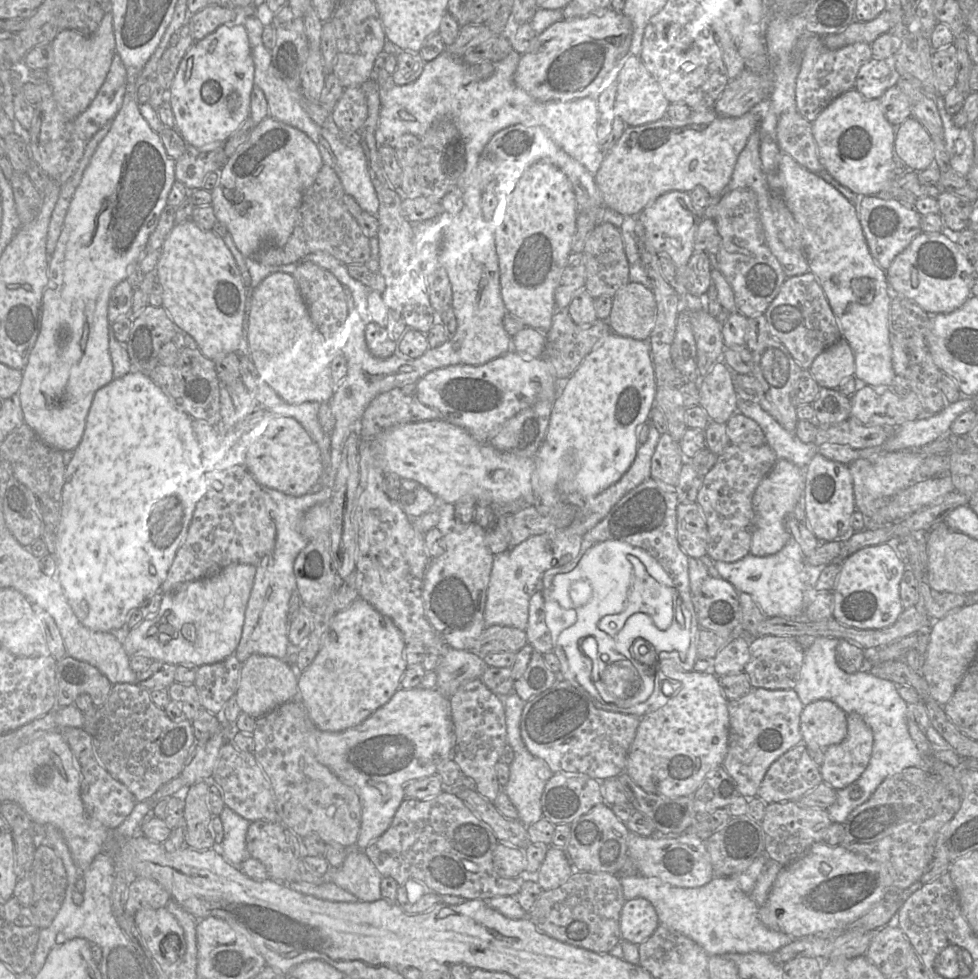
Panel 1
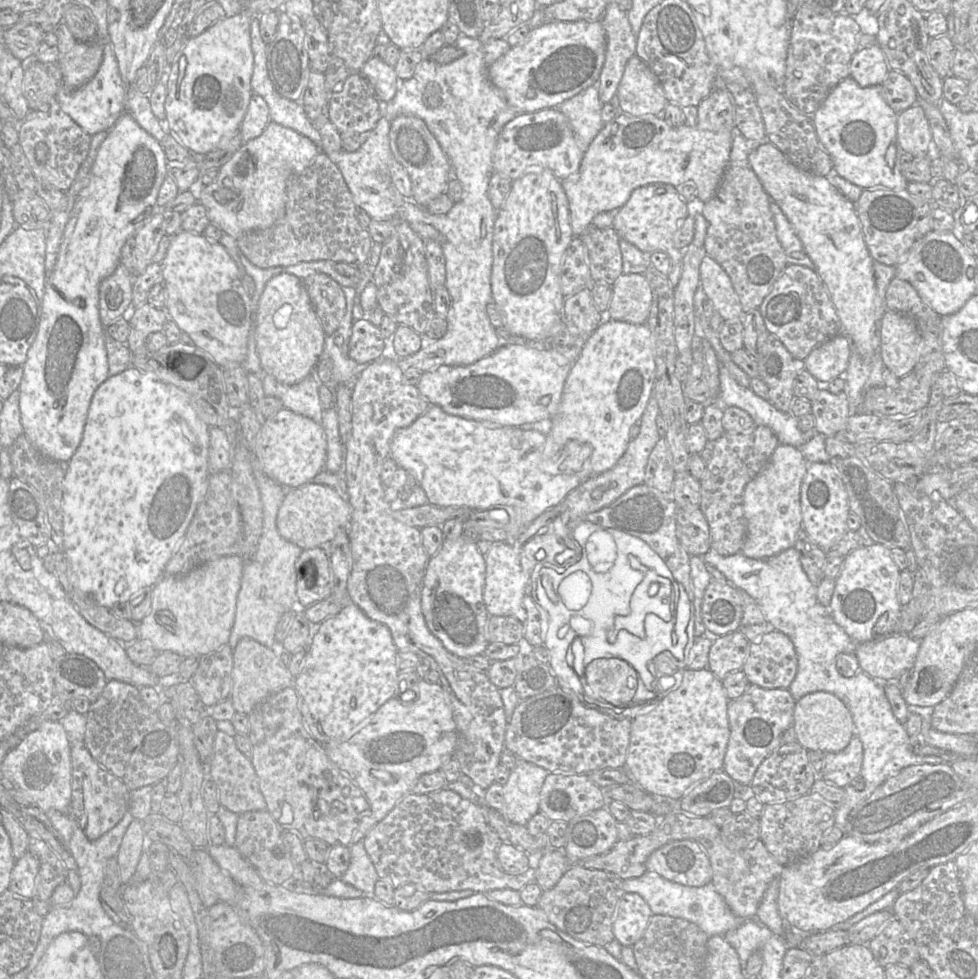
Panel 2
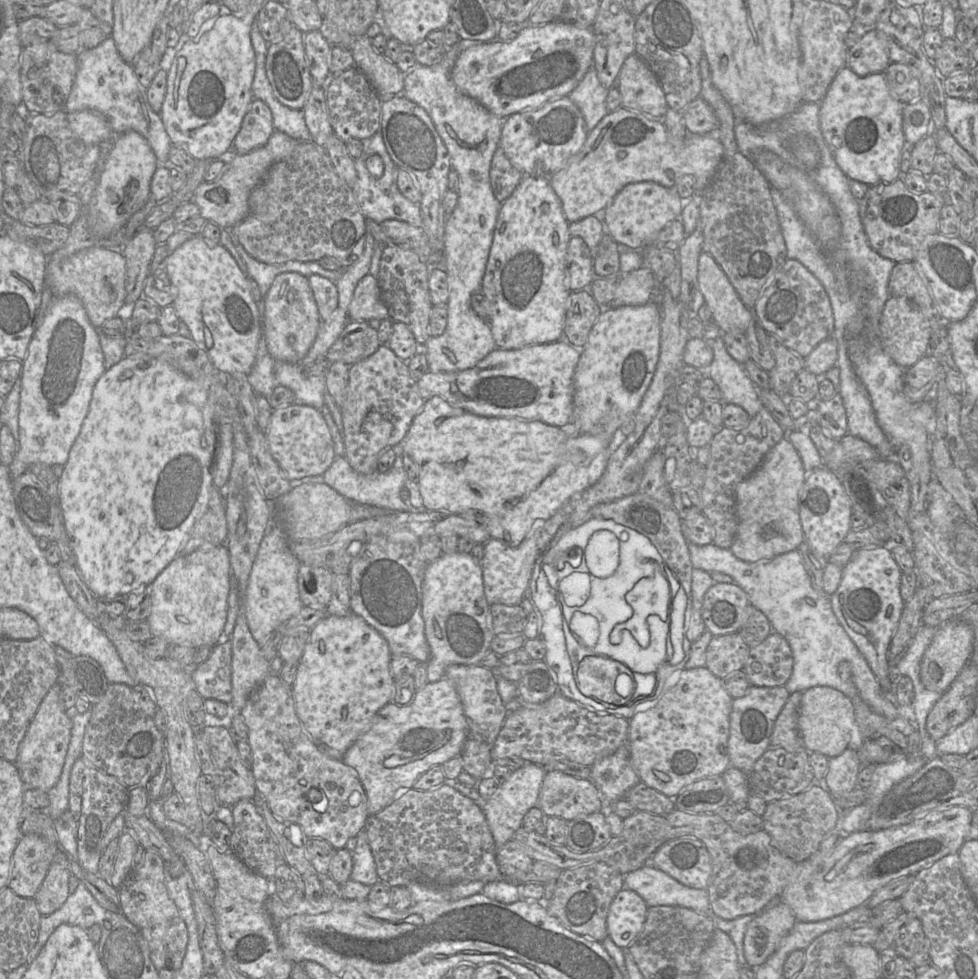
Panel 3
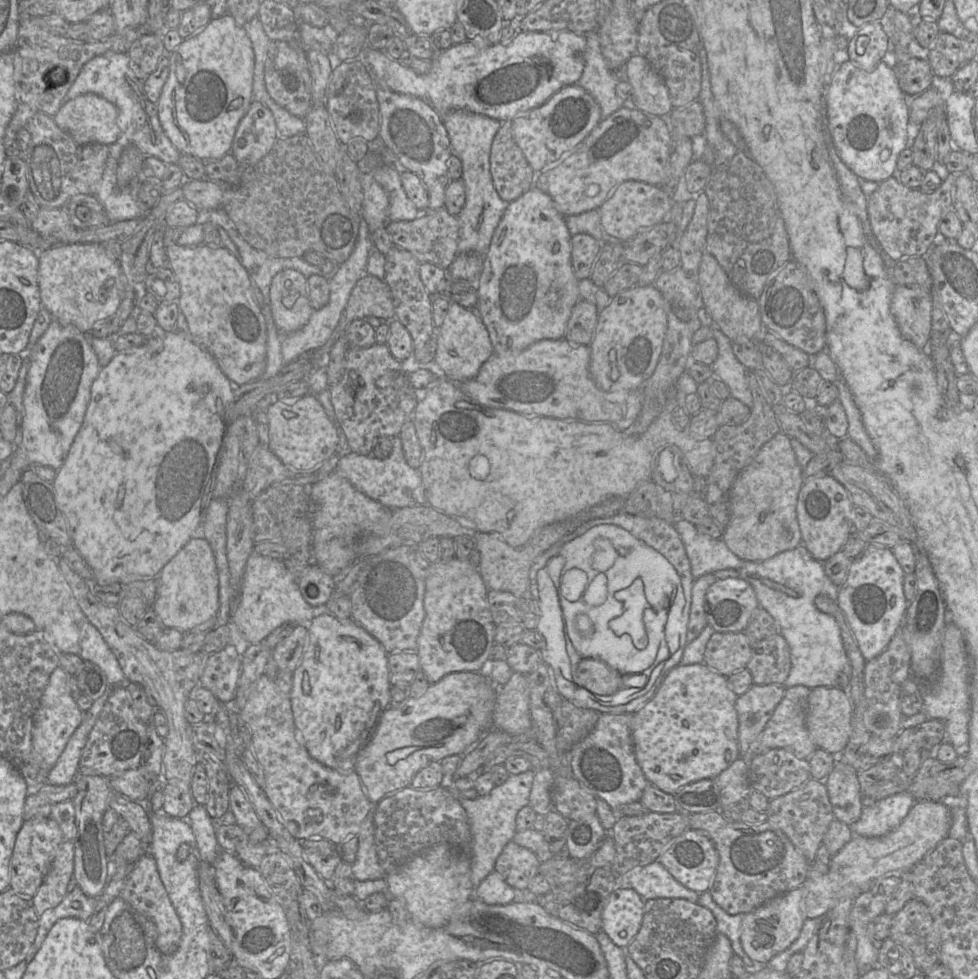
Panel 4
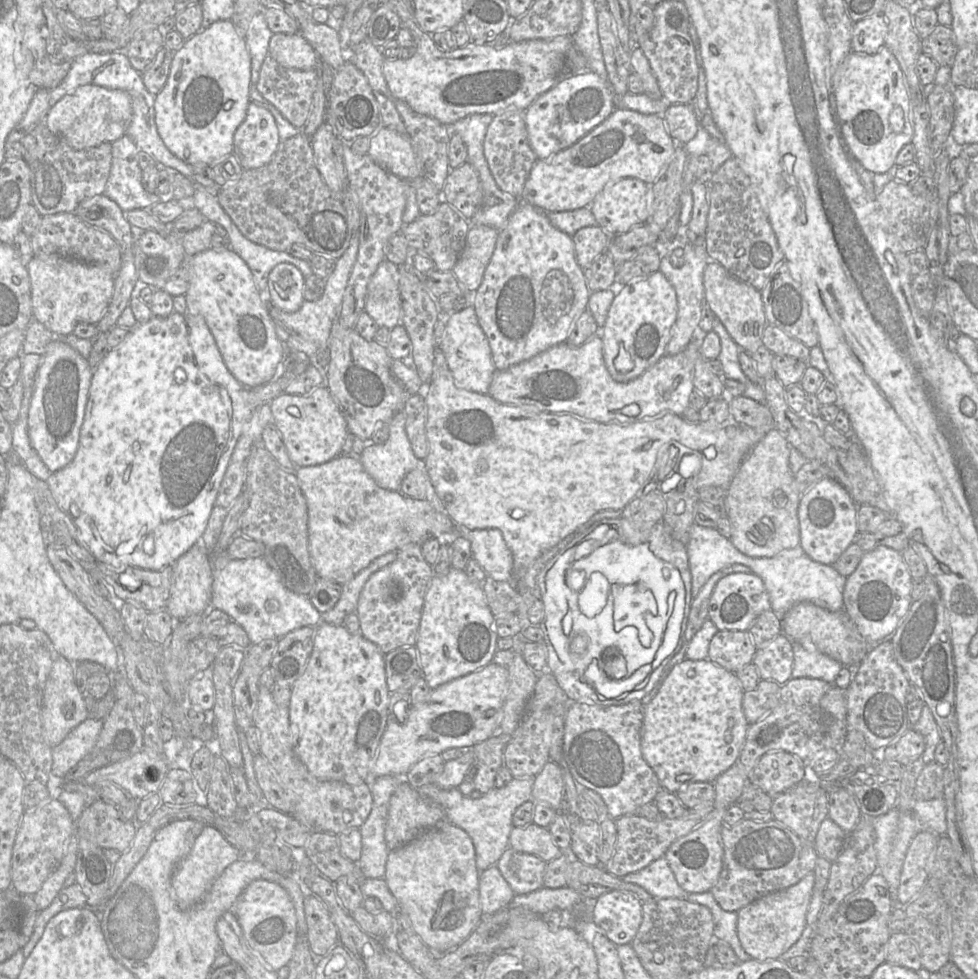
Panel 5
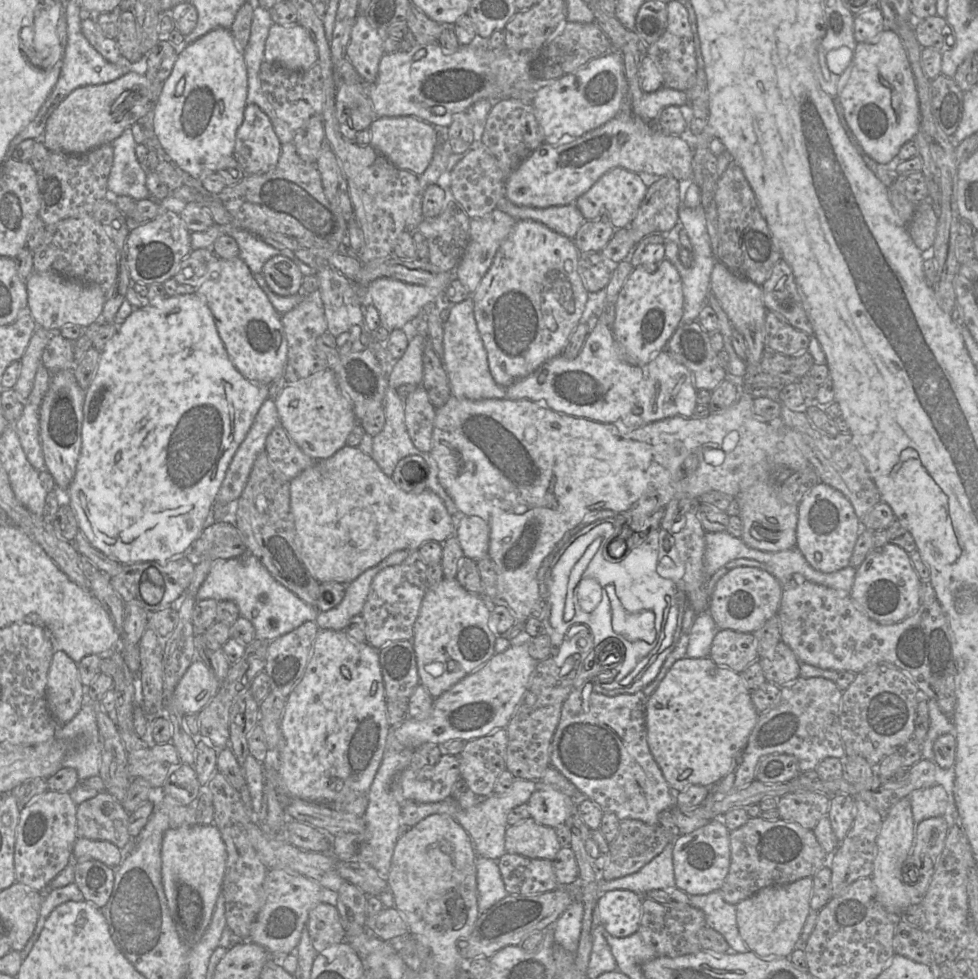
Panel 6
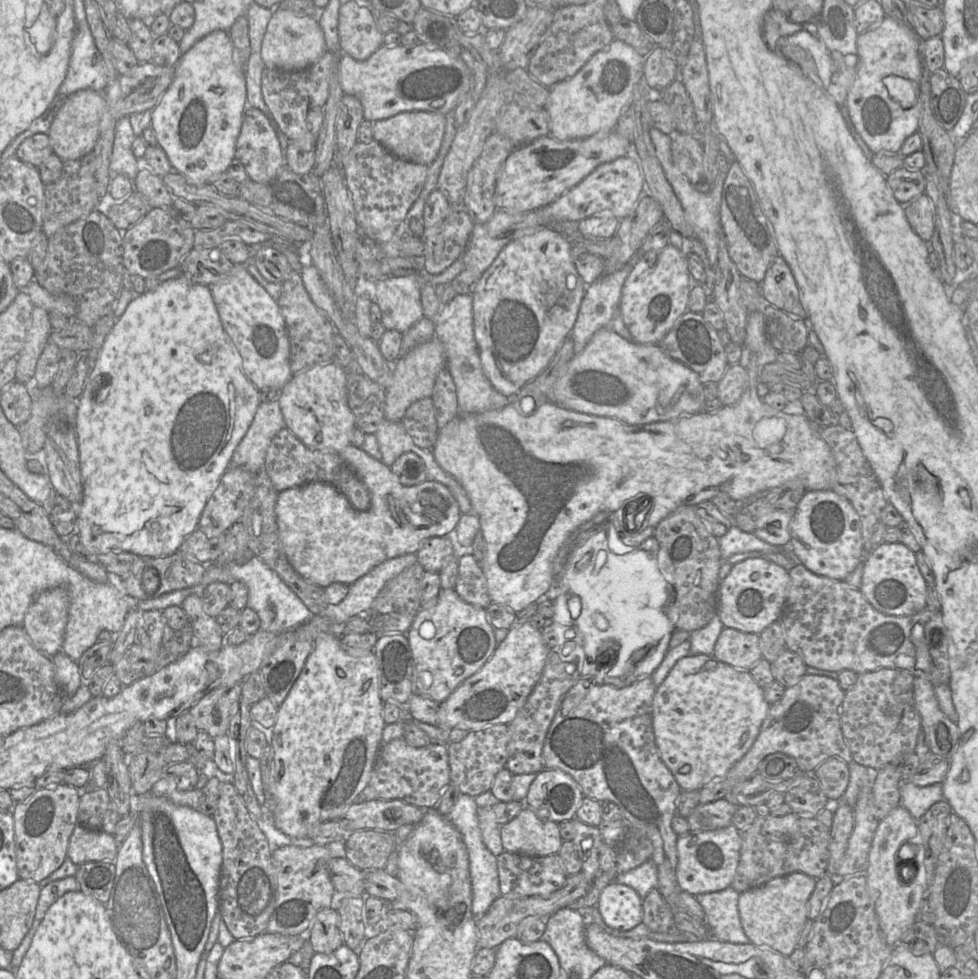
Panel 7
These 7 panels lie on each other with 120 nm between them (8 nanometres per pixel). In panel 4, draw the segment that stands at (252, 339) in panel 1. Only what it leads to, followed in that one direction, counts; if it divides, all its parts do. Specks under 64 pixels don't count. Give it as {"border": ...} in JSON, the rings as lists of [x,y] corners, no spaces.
{"border":[[[297,270],[278,272],[270,287],[270,307],[281,334],[303,328],[314,309],[308,296],[307,278]]]}

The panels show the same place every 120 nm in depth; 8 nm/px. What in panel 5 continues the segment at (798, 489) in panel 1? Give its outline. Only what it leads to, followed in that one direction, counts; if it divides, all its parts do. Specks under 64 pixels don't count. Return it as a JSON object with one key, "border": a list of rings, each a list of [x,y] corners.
{"border":[[[770,430],[749,452],[749,454],[742,461],[739,469],[735,473],[734,477],[730,481],[728,487],[725,490],[725,497],[722,513],[725,514],[731,524],[731,537],[730,541],[732,544],[743,554],[749,557],[766,557],[771,558],[785,549],[793,549],[800,545],[800,526],[798,520],[798,507],[800,502],[800,497],[802,494],[799,493],[796,482],[795,474],[793,474],[789,467],[789,455],[790,455],[790,445],[784,436],[777,430]]]}

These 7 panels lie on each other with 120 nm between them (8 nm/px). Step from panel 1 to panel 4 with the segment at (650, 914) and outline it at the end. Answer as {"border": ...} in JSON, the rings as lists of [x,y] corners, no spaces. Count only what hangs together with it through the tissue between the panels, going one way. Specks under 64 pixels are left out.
{"border":[[[620,886],[608,896],[601,914],[601,930],[615,945],[625,949],[638,933],[644,901],[628,886]]]}

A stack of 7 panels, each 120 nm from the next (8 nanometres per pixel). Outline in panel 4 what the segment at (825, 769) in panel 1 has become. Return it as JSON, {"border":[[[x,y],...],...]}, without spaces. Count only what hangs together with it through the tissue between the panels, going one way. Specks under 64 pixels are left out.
{"border":[[[838,757],[824,783],[835,819],[850,826],[860,818],[863,809],[861,788],[857,771]]]}

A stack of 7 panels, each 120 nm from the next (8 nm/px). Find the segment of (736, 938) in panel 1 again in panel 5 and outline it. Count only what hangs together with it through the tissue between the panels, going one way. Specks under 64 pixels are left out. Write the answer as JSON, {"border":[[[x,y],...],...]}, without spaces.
{"border":[[[663,856],[647,867],[622,877],[625,881],[639,885],[653,898],[687,899],[688,894],[679,886]]]}

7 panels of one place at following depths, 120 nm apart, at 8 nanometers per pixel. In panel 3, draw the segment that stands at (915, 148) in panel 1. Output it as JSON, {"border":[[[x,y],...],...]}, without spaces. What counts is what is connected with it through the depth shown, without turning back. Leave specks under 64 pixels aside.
{"border":[[[918,99],[905,104],[903,108],[902,127],[908,146],[913,146],[932,132],[932,116],[929,107]]]}

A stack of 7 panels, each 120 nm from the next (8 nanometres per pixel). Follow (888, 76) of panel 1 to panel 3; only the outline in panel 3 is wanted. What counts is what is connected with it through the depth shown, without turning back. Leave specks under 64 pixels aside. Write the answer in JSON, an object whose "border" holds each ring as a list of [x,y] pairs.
{"border":[[[871,28],[848,49],[846,65],[858,76],[865,77],[885,72],[890,62],[884,35]]]}

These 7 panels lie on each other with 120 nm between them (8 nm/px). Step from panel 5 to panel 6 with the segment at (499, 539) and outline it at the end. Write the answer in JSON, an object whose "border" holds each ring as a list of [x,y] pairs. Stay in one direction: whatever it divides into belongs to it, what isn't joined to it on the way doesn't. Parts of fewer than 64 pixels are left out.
{"border":[[[461,516],[454,534],[459,540],[464,556],[477,562],[489,557],[490,529],[478,516]]]}

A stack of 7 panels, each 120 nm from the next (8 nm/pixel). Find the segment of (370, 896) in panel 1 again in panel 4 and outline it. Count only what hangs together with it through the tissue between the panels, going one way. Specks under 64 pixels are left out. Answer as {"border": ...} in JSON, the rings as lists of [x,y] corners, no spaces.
{"border":[[[373,804],[357,835],[358,851],[351,865],[353,874],[359,881],[380,879],[386,875],[380,865],[375,844],[374,810],[376,805]]]}

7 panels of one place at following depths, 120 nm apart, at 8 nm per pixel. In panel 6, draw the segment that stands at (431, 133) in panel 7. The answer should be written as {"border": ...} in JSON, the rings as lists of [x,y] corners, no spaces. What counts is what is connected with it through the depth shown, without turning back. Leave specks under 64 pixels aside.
{"border":[[[413,116],[376,117],[369,129],[372,147],[397,168],[408,170],[418,177],[427,169],[439,143],[439,130]]]}

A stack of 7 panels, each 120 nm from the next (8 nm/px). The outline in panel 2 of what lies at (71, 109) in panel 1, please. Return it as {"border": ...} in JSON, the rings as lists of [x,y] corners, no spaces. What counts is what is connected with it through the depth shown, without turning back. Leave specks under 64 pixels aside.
{"border":[[[63,22],[55,29],[55,34],[58,38],[57,62],[61,69],[62,82],[70,89],[77,89],[97,73],[103,60],[106,40],[78,41]]]}

